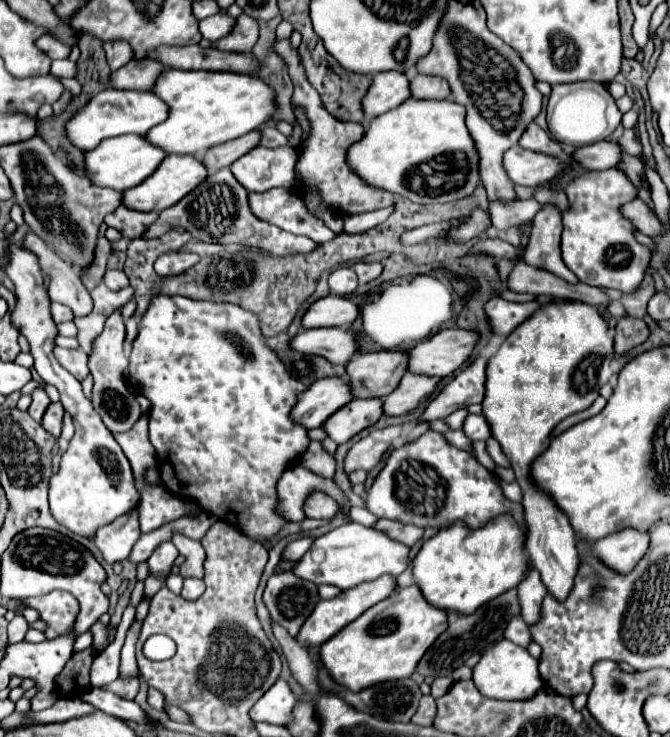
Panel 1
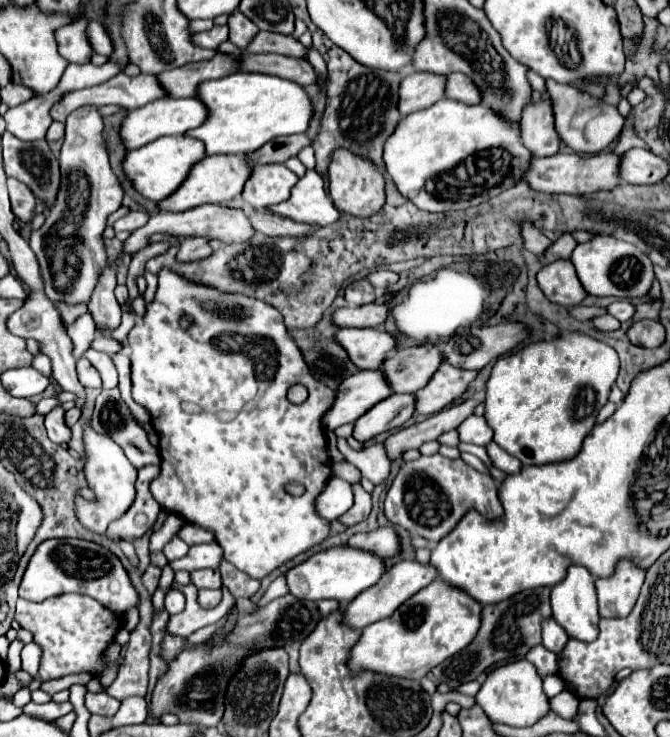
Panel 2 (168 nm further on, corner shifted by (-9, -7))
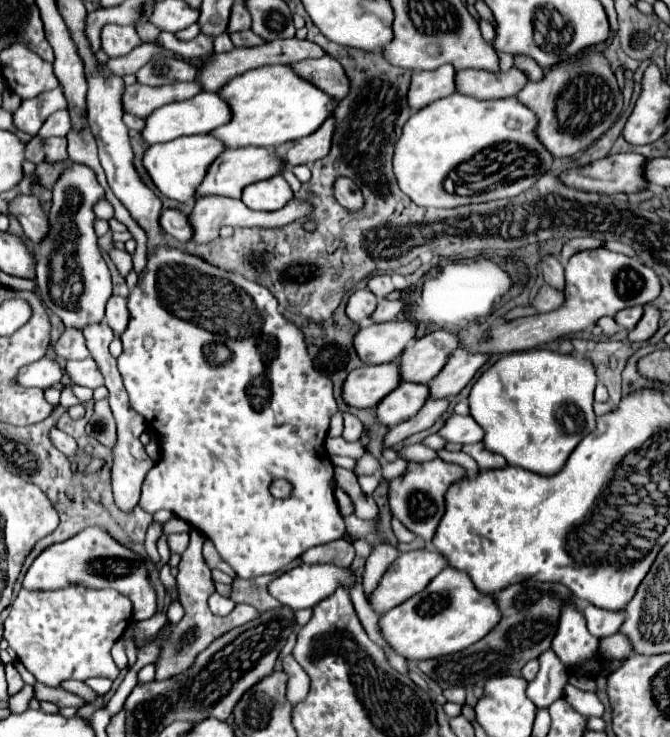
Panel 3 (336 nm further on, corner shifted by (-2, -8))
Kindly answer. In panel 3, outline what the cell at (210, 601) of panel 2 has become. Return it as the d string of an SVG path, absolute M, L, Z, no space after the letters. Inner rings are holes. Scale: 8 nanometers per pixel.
M212 593L210 599L208 599L208 605L210 605L210 611L212 611L214 615L228 615L228 613L234 609L232 599L222 597L220 593Z

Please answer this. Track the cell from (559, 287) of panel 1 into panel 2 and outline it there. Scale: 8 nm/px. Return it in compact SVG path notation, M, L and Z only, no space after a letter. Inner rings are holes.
M615 300L613 304L609 304L607 312L609 312L611 316L615 316L619 322L627 322L627 320L633 318L635 306L633 306L631 302L627 302L627 300Z

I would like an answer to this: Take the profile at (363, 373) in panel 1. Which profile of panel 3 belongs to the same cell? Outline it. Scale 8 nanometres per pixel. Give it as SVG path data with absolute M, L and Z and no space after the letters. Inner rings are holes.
M432 331L422 339L414 339L394 361L404 383L430 383L446 365L448 355L458 347L458 337L448 331Z

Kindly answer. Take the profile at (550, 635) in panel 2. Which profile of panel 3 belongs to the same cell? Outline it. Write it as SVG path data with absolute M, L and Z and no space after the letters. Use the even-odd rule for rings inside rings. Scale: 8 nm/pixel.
M546 649L538 657L540 671L534 681L530 681L526 695L534 701L536 707L548 707L552 701L562 697L562 687L568 681L568 671L560 663L558 655L552 649Z

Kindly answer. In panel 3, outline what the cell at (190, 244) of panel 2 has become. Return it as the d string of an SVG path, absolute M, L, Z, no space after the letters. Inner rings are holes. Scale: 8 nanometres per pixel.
M202 197L202 199L196 199L196 205L194 209L190 211L190 227L192 227L192 241L194 243L210 243L218 237L218 231L222 227L286 227L290 225L292 221L296 219L310 219L314 211L314 205L308 201L308 199L298 199L298 197L292 197L282 209L278 211L252 211L248 209L240 199L226 199L226 197Z

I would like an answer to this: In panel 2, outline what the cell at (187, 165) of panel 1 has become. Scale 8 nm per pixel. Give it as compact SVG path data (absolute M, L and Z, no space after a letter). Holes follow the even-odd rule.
M247 154L207 156L191 168L191 174L187 176L185 184L179 186L179 190L175 194L171 194L163 202L159 202L159 206L161 206L161 210L167 210L167 212L183 212L183 210L191 210L191 208L197 208L197 206L203 206L203 204L229 202L231 198L241 194L245 182L251 176L251 170L253 170L253 166L249 164Z

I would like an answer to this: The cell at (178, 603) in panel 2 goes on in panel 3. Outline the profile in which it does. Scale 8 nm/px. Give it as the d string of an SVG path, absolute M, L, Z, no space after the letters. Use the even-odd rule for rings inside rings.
M172 601L166 609L166 615L168 615L170 623L178 623L184 617L184 607L180 605L180 601Z

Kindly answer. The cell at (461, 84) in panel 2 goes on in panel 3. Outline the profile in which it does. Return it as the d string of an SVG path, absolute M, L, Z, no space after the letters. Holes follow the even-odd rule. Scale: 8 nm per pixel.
M516 67L498 75L490 75L488 71L456 71L456 91L474 99L514 97L526 81L526 75Z

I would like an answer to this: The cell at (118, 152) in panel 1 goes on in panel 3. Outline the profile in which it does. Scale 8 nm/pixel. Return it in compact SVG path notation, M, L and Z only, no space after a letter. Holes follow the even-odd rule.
M188 135L188 137L178 137L168 143L156 143L150 145L144 151L142 165L148 171L150 179L154 181L156 189L174 201L192 201L196 187L202 183L208 165L212 163L214 157L218 157L224 151L222 143L218 145L212 135Z

